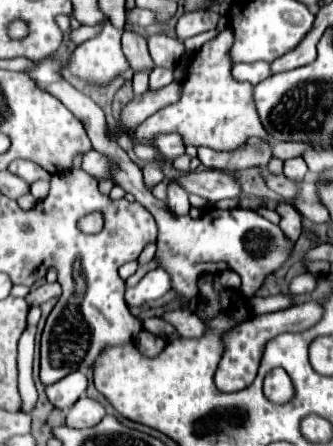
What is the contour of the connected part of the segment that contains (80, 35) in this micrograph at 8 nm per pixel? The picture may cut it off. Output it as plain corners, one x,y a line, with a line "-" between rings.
93,26
93,28
77,28
77,30
73,30
71,32
71,40
75,42
75,44
81,44
81,42
85,42
87,38
93,38
95,36
95,32
97,32
97,28

